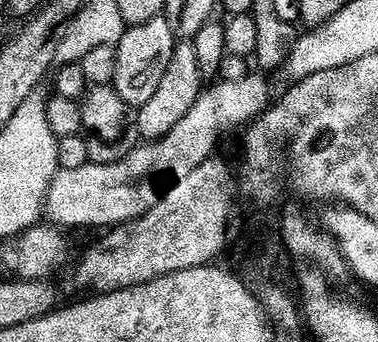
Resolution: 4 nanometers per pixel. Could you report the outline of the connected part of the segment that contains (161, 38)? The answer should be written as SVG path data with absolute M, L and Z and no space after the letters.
M164 18L151 20L148 24L132 26L120 37L116 48L117 72L114 87L124 103L133 109L139 110L156 99L162 80L170 68L174 58L178 36L173 25L164 21Z

